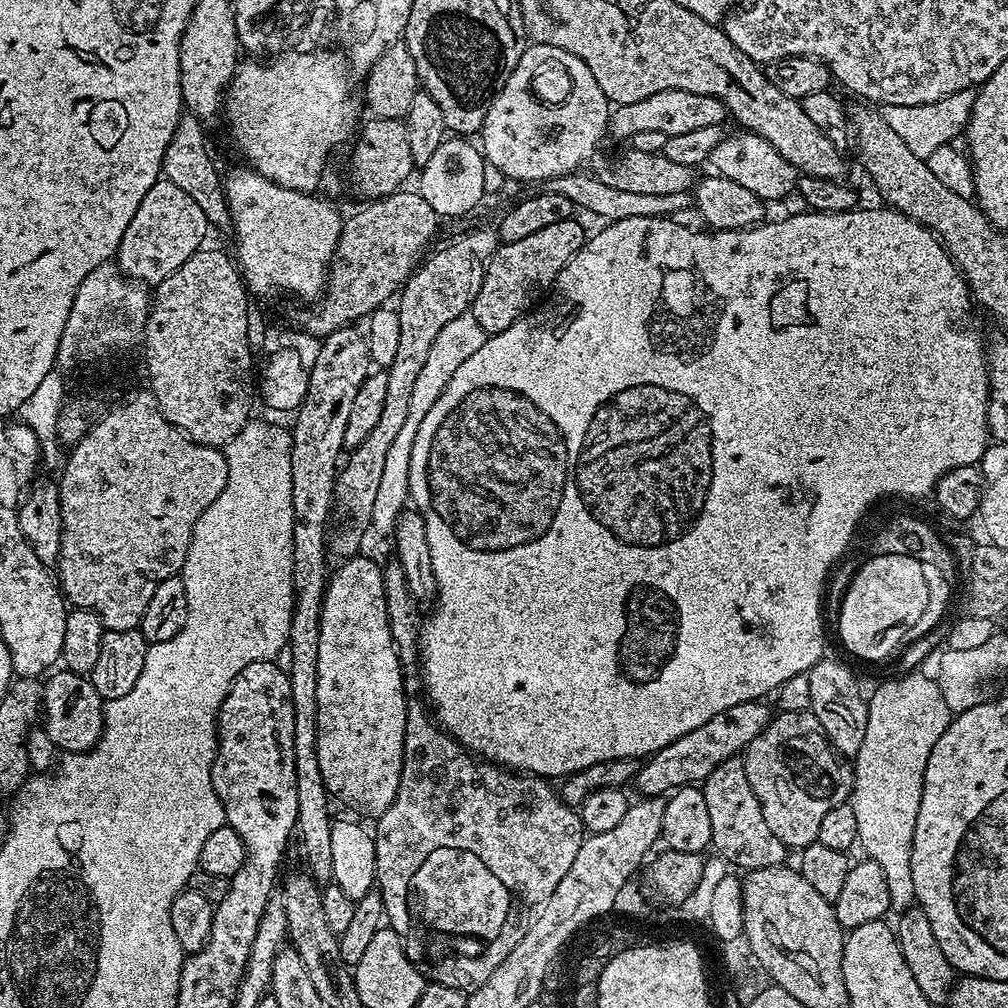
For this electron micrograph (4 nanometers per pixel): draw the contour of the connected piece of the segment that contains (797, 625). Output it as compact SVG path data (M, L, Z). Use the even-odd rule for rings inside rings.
M857 206L850 212L830 214L803 210L797 216L785 220L761 222L755 228L718 232L707 230L695 233L682 226L676 226L663 216L622 218L605 223L601 232L587 237L584 245L566 262L558 274L556 283L547 293L542 306L518 318L514 326L489 335L488 341L475 354L470 354L454 376L442 390L438 402L430 406L418 434L414 438L414 450L410 454L410 486L408 494L411 503L425 522L426 542L429 546L430 562L433 564L434 578L437 580L437 596L432 609L432 617L419 625L418 651L420 668L424 671L424 688L428 691L427 703L432 703L435 723L439 724L449 736L461 744L465 752L477 758L495 762L520 774L531 774L553 778L567 778L576 772L594 766L594 762L610 762L614 758L647 758L653 752L670 746L682 734L698 730L702 722L710 722L714 714L730 710L742 702L750 702L767 697L767 692L775 693L794 674L807 674L822 659L824 652L824 620L820 617L820 599L824 596L824 583L828 571L844 556L844 551L852 544L852 535L860 524L860 519L868 512L868 507L878 498L888 498L888 468L880 472L880 464L888 464L888 440L892 440L892 424L916 424L920 432L896 432L900 440L900 460L920 460L920 464L930 464L928 448L940 459L940 472L948 472L958 466L979 465L984 451L990 443L988 431L988 357L985 341L980 341L976 332L959 328L952 312L964 312L970 301L970 289L960 275L954 261L948 256L940 239L926 226L911 220L895 208L864 208ZM836 436L840 436L840 464L836 464ZM904 436L908 436L908 456L904 456Z

